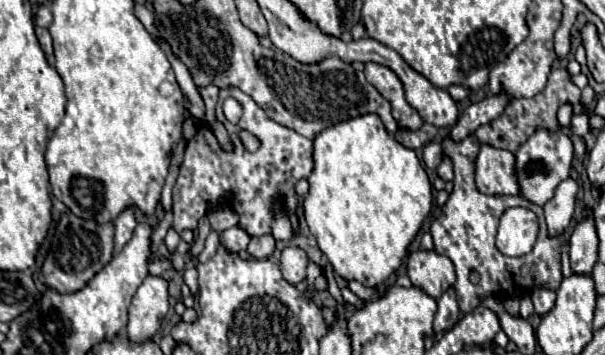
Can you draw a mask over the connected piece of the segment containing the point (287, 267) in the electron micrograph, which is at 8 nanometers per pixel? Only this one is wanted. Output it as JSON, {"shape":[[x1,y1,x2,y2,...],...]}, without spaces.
{"shape":[[287,247,281,253,281,273,283,277,297,285,305,279,305,271,307,271,307,253,299,247]]}

